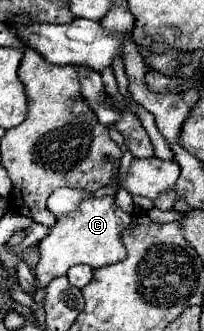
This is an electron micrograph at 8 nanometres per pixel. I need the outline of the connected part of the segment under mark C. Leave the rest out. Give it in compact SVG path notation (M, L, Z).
M114 196L86 198L74 216L60 218L54 224L52 232L38 244L38 250L40 250L40 262L36 266L38 288L44 288L56 276L64 276L68 272L68 268L76 266L76 264L100 268L100 266L108 266L108 264L124 260L126 248L124 248L120 236L122 236L124 226L128 226L130 222L132 222L132 214L122 212L116 206Z

